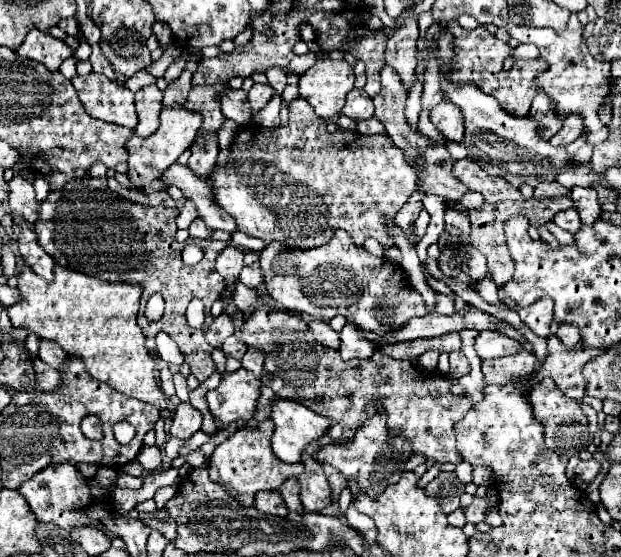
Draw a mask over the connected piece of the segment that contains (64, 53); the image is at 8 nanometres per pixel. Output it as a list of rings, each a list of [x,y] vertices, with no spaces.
[[[32,30],[16,52],[22,58],[30,58],[44,64],[50,72],[58,70],[60,64],[72,56],[72,50],[66,46],[64,40],[58,40],[52,34],[38,30]]]

